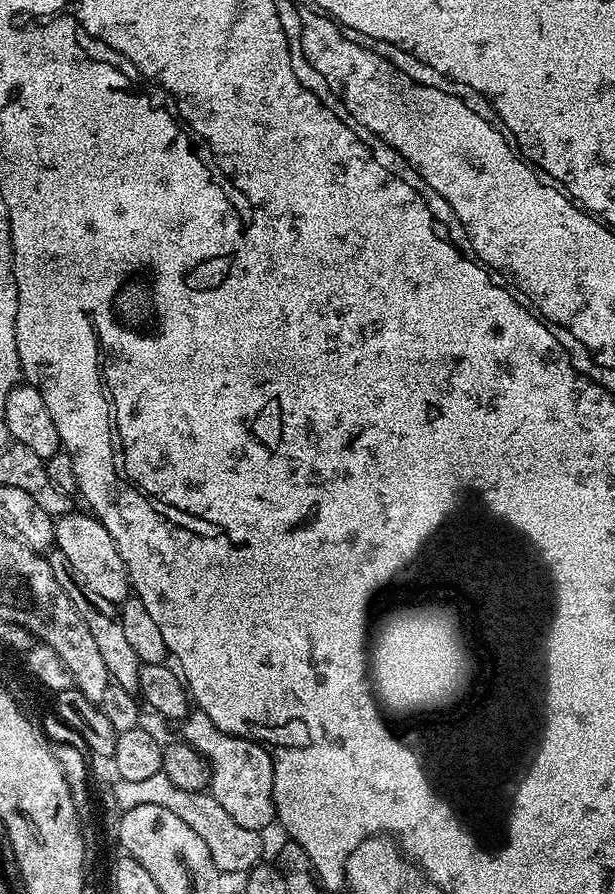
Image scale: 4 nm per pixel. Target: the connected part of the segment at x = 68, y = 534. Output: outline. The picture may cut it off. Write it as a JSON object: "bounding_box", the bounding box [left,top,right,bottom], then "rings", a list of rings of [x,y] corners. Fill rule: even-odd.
{"bounding_box":[55,514,130,606],"rings":[[[65,514],[56,520],[55,547],[70,558],[70,563],[86,578],[88,583],[101,598],[107,598],[117,606],[124,603],[130,595],[128,567],[122,562],[122,554],[118,554],[118,546],[114,538],[102,526],[102,522],[91,514]]]}

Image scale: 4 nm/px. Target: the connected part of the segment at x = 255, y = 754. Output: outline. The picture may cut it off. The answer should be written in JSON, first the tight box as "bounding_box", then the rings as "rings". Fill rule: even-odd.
{"bounding_box":[183,710,276,833],"rings":[[[192,710],[188,719],[183,721],[183,743],[195,748],[208,759],[212,771],[210,794],[238,822],[238,826],[246,826],[246,830],[263,833],[264,828],[274,824],[276,820],[276,803],[274,802],[274,766],[268,749],[254,740],[247,740],[229,732],[218,730],[206,713]]]}

